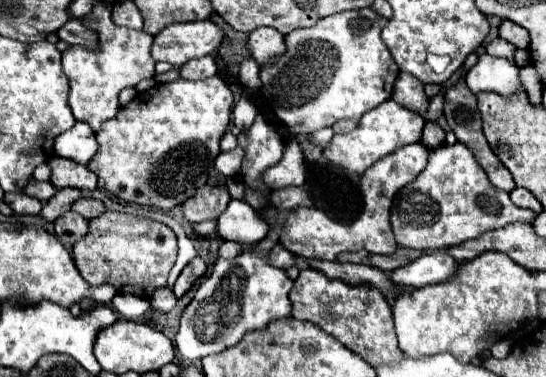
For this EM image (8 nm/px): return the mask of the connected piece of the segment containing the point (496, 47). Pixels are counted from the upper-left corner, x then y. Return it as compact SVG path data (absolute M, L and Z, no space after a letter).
M496 38L488 44L488 54L502 54L502 58L506 58L510 62L514 62L514 52L516 52L516 48L502 38Z

